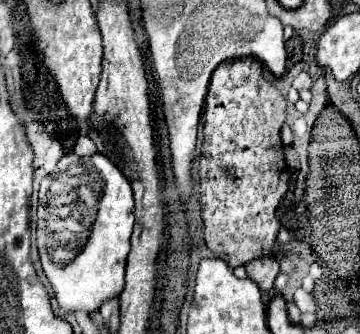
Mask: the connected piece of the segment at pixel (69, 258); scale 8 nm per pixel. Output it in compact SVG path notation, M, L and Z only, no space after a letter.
M70 152L64 156L56 168L40 182L38 192L38 252L42 268L52 282L58 304L62 310L86 310L94 312L102 302L118 296L124 288L124 270L130 252L130 234L134 226L134 198L128 180L120 170L102 154L88 158Z

